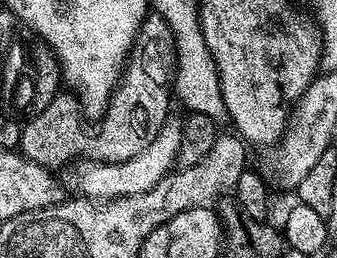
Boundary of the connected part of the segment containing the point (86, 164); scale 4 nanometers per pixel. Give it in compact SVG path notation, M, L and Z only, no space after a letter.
M169 119L164 122L162 131L154 139L154 143L150 143L146 147L146 151L142 151L134 159L122 163L102 163L101 161L81 159L67 170L67 172L69 171L69 182L67 181L67 184L70 189L70 184L72 184L72 189L76 192L73 194L97 203L112 201L115 197L129 197L130 195L145 193L150 191L150 187L157 185L167 173L173 172L174 166L177 164L179 147L182 141L183 128L181 122Z

